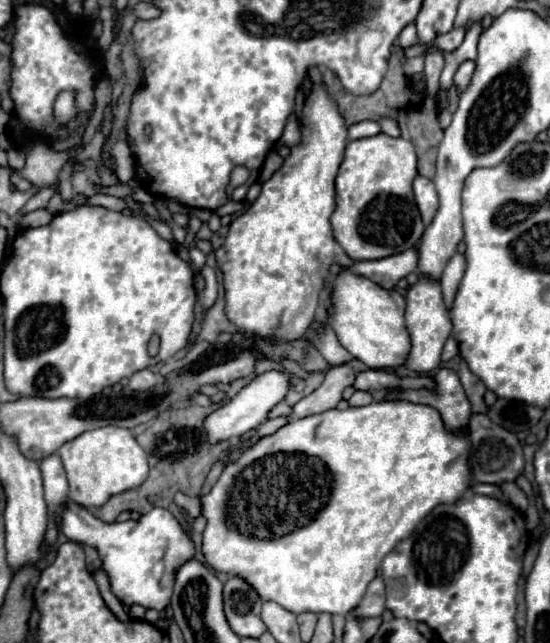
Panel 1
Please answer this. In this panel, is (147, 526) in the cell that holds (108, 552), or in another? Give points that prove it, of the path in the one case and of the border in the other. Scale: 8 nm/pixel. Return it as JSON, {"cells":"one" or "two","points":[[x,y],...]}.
{"cells":"one","points":[[120,555]]}

